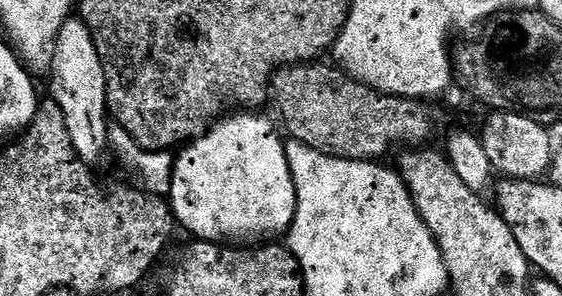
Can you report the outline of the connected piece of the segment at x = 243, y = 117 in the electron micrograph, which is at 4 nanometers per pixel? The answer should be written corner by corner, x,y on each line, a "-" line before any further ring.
237,111
234,117
225,115
202,137
188,142
176,154
173,162
173,177
169,180
167,200
173,211
174,222
198,241
218,243
244,243
257,247
262,243
281,239
288,234
295,219
297,196
289,166
290,154
285,154
282,134
273,130
273,125
257,111

